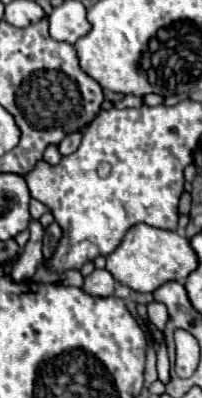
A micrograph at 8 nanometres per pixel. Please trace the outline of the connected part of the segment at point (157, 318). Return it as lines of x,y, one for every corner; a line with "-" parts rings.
151,302
151,304
147,304
147,312
149,312
149,320
159,330
163,330
163,326
167,322
167,308
163,304
159,304
159,302

